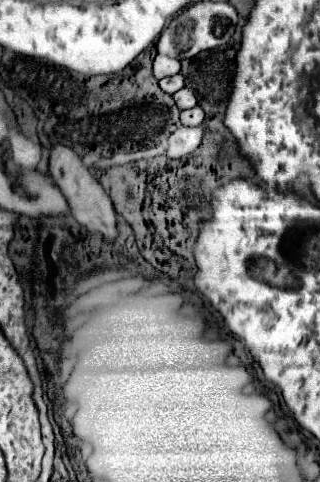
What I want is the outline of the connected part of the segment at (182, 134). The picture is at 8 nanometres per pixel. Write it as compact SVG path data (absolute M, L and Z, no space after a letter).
M179 126L169 136L167 156L169 158L183 158L183 156L195 152L199 148L199 144L201 144L201 136L203 136L203 126L197 126L197 128Z

